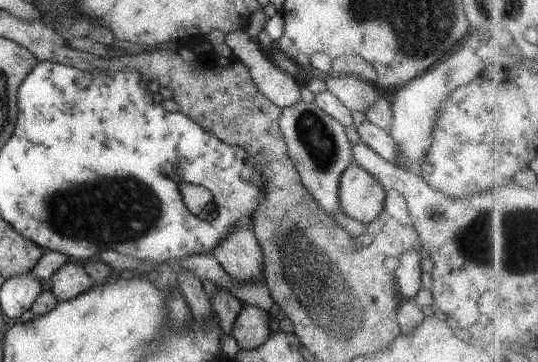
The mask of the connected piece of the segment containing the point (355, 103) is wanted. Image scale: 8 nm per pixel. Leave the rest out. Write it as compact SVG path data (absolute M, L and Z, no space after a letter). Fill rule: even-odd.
M339 76L326 81L330 90L351 112L365 112L380 96L375 84L367 82L358 76Z

